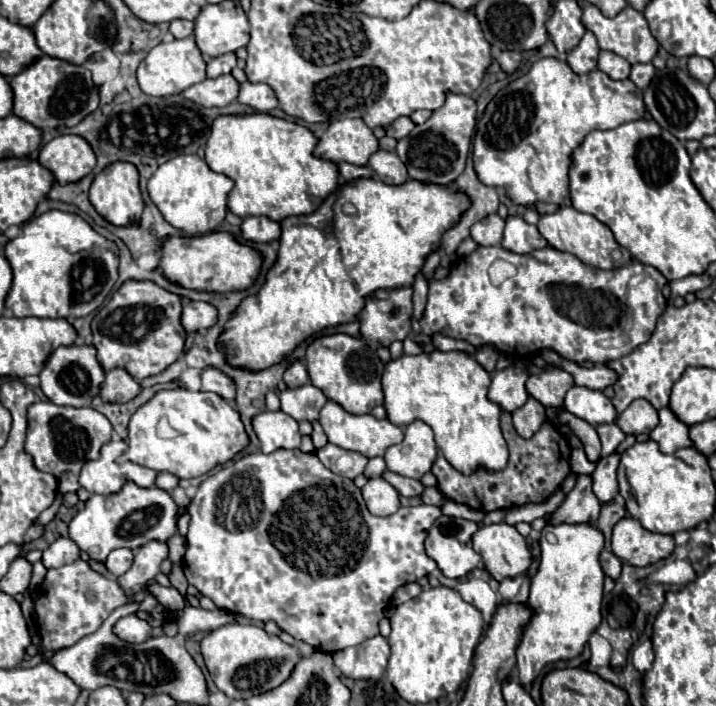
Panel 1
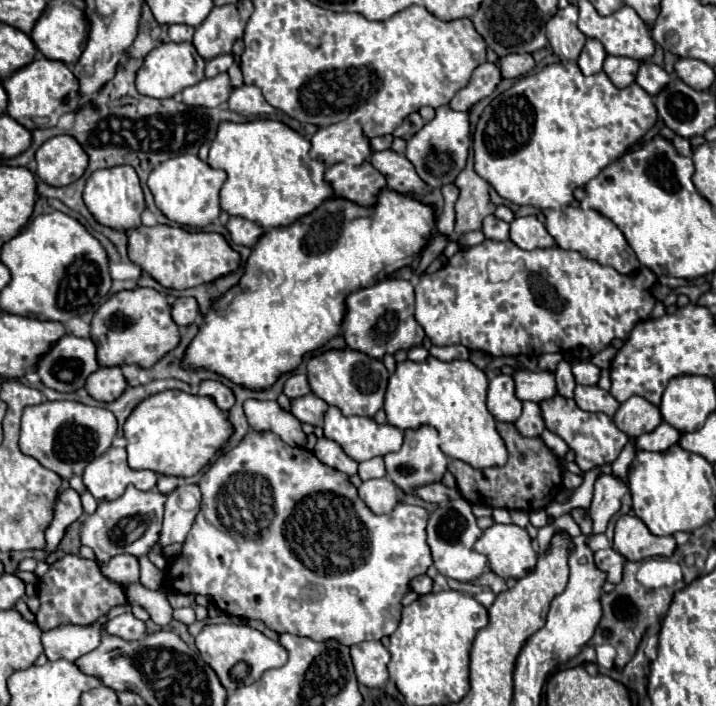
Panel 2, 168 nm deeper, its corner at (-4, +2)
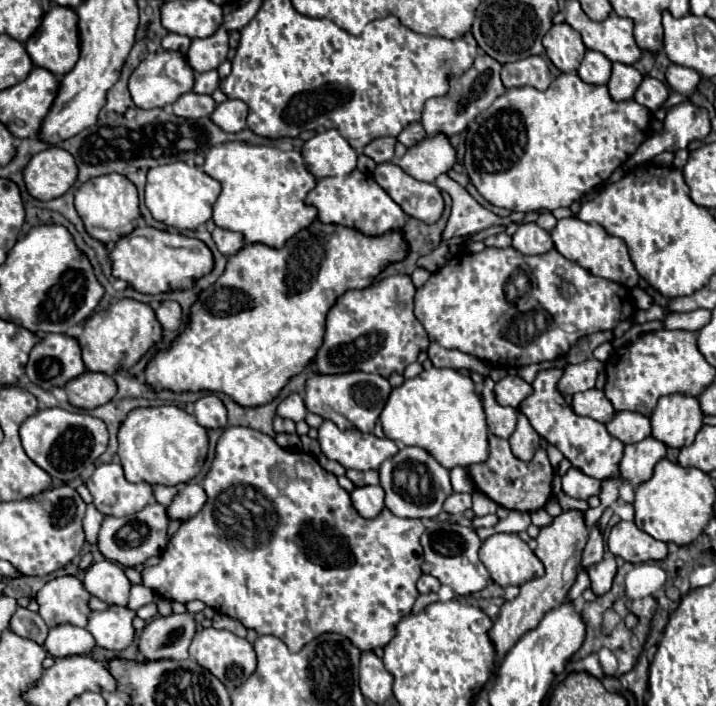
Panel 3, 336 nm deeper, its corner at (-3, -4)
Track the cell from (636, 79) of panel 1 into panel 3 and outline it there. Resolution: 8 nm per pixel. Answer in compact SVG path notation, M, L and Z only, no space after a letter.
M649 75L643 77L639 89L635 91L635 101L639 105L645 105L649 107L651 111L655 111L657 107L661 107L669 97L669 89L659 81L659 79L653 79Z

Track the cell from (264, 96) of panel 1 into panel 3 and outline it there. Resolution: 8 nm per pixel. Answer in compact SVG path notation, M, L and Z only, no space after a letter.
M227 99L225 103L217 105L217 109L211 113L211 119L225 131L237 133L247 127L247 115L249 107L245 101L239 99Z

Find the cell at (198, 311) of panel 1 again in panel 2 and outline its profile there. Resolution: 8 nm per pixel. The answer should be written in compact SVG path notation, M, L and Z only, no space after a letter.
M180 297L172 305L172 319L176 325L190 325L198 315L198 303L192 297Z

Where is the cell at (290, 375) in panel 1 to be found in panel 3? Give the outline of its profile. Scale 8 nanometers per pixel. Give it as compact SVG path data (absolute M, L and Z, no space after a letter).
M291 393L287 399L283 399L281 405L277 407L277 415L287 417L287 419L293 419L295 423L297 421L303 421L305 415L307 415L307 407L305 407L301 395L299 393Z

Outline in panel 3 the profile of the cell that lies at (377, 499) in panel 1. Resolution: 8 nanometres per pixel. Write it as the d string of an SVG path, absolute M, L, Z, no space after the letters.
M381 485L355 487L355 491L351 493L351 499L353 499L353 507L365 519L373 519L385 509L385 491Z

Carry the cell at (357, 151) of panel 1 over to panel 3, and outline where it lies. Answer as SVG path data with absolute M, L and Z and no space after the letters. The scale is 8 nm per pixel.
M327 129L313 135L305 141L301 155L307 169L315 177L343 177L357 167L357 151L337 129Z

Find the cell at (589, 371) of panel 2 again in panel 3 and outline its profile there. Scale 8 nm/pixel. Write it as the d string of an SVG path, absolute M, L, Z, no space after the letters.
M593 357L587 359L585 363L579 363L579 365L567 365L557 387L563 395L575 395L579 391L593 389L595 379L597 379L601 369L603 369L603 363L593 359Z

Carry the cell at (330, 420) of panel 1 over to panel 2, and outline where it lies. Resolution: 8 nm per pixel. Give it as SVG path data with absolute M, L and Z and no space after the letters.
M328 407L326 419L324 419L324 437L336 441L344 453L354 461L368 461L372 457L384 457L386 453L398 451L402 447L402 431L392 425L378 425L370 417L344 417L340 409Z

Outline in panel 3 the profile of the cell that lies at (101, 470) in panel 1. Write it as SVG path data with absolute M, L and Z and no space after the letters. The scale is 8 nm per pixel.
M103 463L87 479L93 505L103 515L123 517L141 511L153 497L149 483L129 483L119 463Z

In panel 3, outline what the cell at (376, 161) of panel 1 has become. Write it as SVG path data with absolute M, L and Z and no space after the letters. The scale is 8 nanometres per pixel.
M391 161L379 163L373 171L373 179L407 215L425 223L435 223L441 217L443 197L435 185L413 179Z

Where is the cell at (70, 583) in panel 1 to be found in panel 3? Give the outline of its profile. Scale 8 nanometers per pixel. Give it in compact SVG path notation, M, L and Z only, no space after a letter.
M61 575L47 581L35 599L39 603L39 615L47 627L61 623L85 627L93 613L89 607L91 593L75 575Z

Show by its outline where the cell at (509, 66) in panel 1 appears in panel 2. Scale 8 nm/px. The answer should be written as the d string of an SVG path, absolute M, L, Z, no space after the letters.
M512 53L512 55L506 55L500 59L500 69L502 69L502 77L504 79L516 79L516 77L522 77L526 75L528 71L532 71L536 67L532 55L518 55L518 53Z

